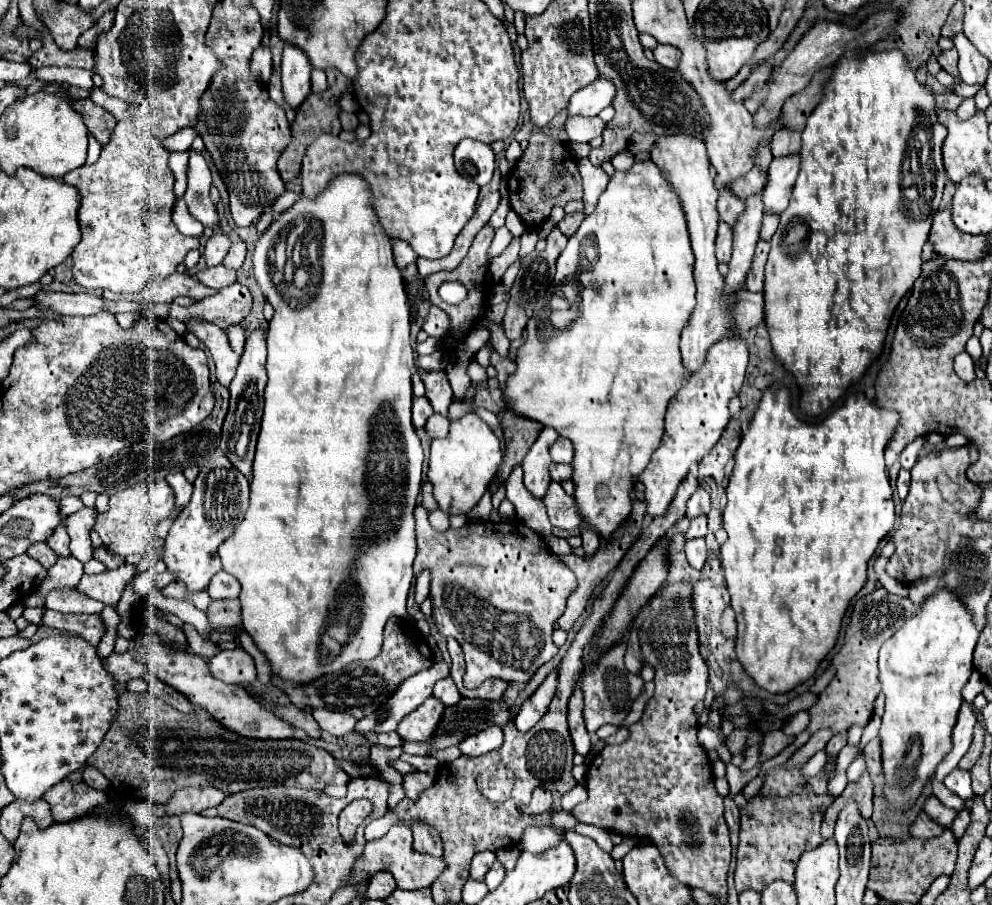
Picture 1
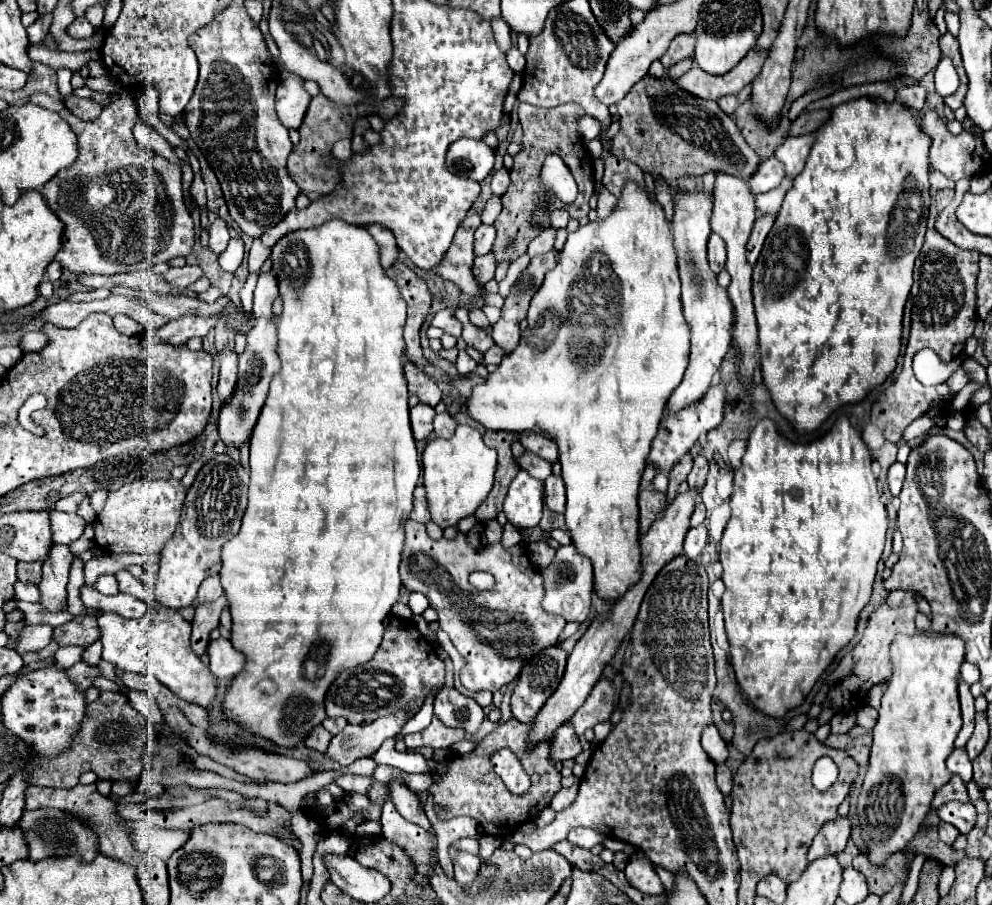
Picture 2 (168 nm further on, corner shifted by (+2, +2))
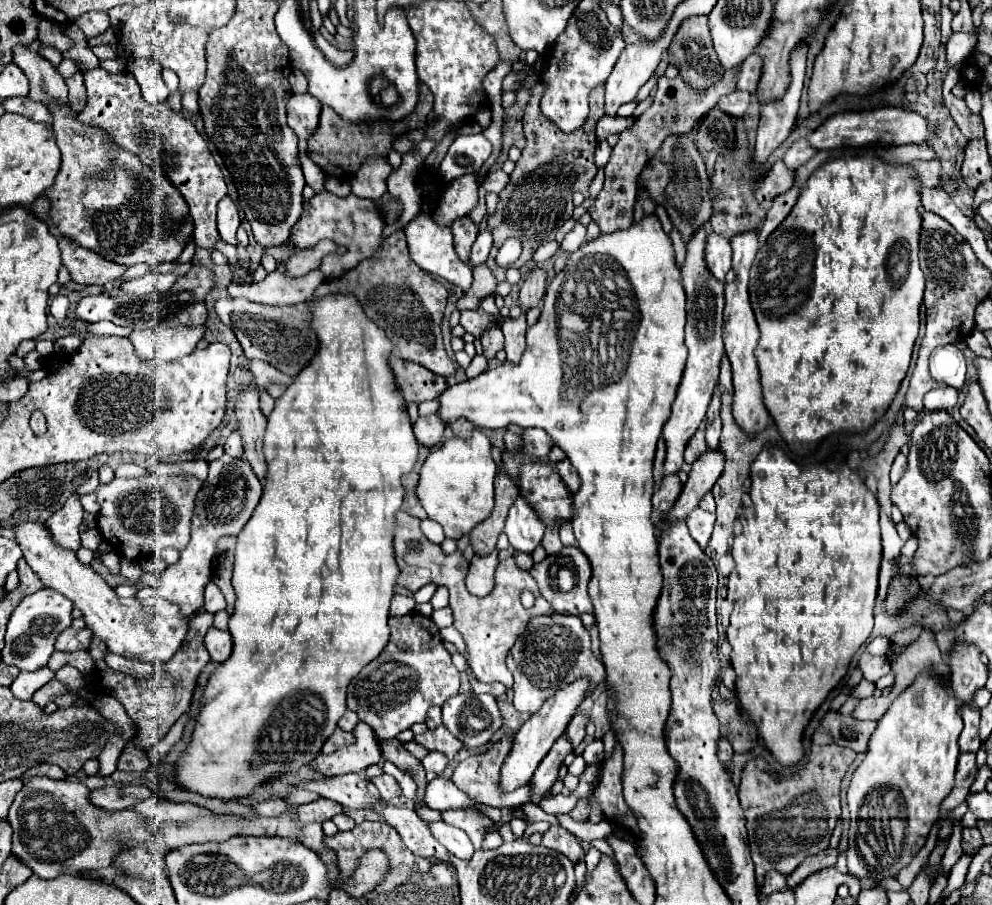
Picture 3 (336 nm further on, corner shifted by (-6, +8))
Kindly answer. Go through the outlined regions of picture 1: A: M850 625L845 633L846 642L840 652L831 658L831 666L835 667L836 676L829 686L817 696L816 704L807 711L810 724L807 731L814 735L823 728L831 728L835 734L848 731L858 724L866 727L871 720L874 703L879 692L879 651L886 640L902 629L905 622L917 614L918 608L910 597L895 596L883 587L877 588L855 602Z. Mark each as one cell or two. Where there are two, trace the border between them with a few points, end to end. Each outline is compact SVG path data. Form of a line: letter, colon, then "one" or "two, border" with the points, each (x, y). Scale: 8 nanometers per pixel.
A: one

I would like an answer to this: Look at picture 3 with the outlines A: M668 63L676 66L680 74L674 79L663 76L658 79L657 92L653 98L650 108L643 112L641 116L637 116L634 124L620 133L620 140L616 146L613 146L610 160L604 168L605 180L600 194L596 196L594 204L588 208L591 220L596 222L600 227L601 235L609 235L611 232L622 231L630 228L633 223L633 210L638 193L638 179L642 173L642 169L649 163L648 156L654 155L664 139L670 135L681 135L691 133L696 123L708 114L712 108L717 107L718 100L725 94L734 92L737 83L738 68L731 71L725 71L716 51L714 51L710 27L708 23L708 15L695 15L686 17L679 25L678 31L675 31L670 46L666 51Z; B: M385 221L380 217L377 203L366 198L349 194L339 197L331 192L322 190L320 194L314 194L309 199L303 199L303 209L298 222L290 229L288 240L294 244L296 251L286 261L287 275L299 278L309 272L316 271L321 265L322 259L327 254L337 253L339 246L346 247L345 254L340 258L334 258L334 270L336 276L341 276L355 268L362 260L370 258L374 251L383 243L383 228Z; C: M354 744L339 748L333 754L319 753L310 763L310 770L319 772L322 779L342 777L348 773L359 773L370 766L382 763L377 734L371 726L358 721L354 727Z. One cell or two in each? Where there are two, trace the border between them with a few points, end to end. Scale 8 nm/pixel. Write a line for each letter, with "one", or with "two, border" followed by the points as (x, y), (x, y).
A: two, border (725, 71), (716, 83), (704, 91), (697, 91), (688, 86), (679, 74)
B: two, border (339, 245), (331, 239), (325, 238), (311, 246), (296, 250)
C: one

